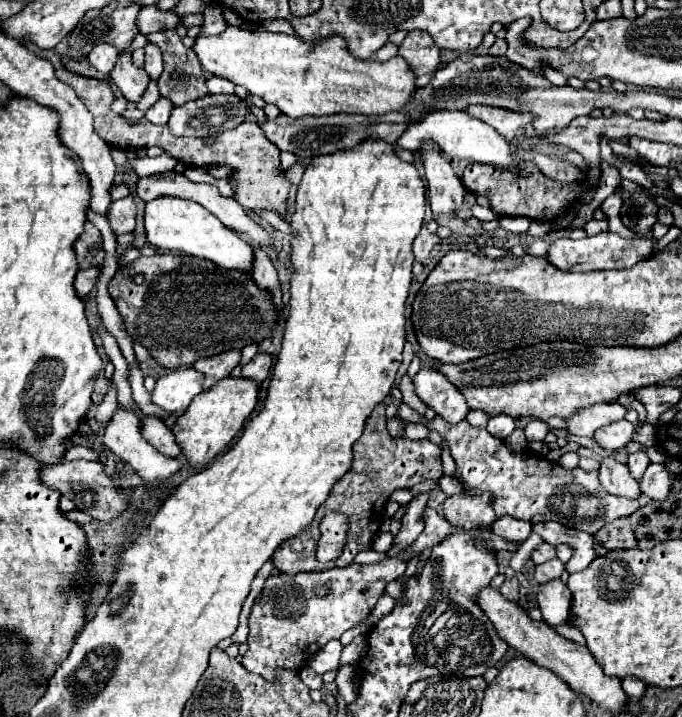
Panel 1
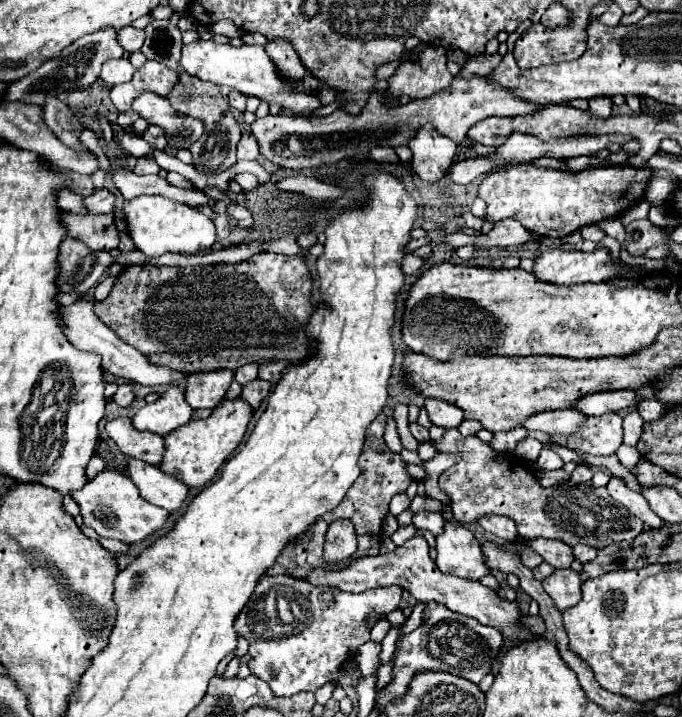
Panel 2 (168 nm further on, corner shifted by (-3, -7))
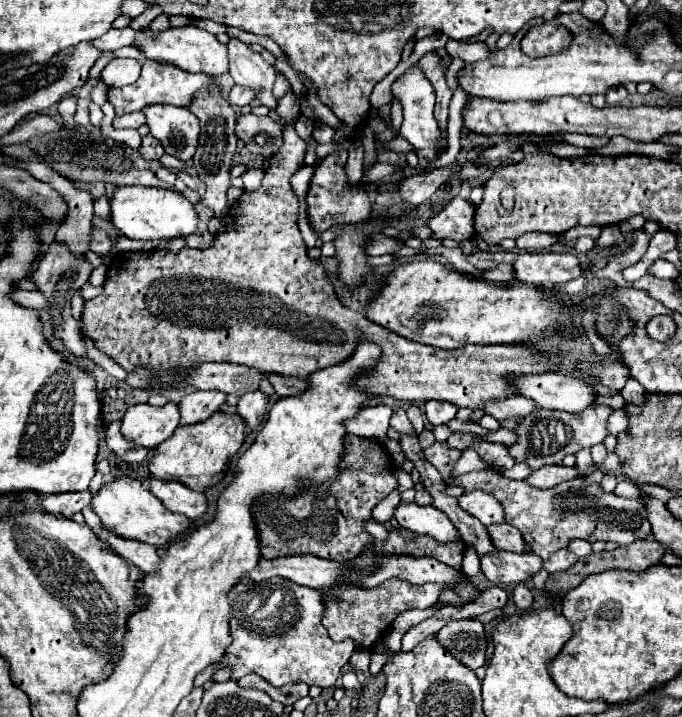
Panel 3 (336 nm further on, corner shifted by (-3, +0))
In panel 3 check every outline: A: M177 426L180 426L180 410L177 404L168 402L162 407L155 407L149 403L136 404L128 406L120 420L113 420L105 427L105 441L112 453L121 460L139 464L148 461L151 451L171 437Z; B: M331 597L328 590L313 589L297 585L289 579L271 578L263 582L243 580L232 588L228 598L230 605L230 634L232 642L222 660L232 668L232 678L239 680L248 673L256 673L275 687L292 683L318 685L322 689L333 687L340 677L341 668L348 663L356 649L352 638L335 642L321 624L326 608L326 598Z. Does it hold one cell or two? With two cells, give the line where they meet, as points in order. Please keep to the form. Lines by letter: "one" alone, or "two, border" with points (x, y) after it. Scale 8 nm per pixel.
A: two, border (120, 420), (120, 432), (136, 444), (145, 446), (150, 451)
B: one

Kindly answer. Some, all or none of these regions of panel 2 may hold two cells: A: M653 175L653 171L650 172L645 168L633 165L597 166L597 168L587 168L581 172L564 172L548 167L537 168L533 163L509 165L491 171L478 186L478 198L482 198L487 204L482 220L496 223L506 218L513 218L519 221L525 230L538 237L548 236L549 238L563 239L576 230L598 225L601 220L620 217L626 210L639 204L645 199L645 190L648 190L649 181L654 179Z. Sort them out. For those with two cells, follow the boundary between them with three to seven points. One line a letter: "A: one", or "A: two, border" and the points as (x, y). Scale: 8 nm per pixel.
A: one

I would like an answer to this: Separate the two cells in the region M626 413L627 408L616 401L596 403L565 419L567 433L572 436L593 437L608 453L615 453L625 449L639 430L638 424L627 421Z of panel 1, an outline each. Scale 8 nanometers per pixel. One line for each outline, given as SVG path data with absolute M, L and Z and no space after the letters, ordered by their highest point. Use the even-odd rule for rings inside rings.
M616 401L611 403L596 403L592 407L582 408L582 411L565 419L567 433L572 436L592 438L601 426L625 419L627 408Z
M627 419L610 423L599 427L593 435L593 439L600 447L608 451L608 453L615 453L620 449L625 449L636 433L638 433L639 425L632 424Z

